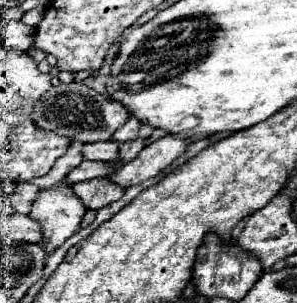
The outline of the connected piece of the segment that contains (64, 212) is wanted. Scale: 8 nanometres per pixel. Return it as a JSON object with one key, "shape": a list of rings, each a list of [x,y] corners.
{"shape":[[[65,180],[51,188],[39,190],[29,212],[31,218],[41,222],[47,252],[59,248],[69,236],[79,230],[83,214],[83,202],[75,196],[73,186],[69,186]]]}

